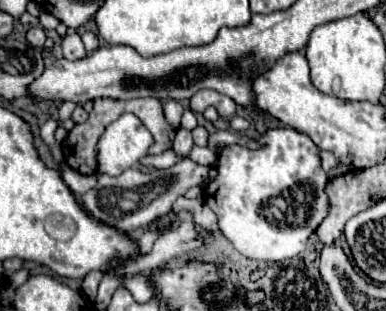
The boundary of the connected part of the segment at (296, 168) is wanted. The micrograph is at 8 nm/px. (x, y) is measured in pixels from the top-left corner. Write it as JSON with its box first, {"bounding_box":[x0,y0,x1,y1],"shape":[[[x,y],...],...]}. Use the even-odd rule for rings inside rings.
{"bounding_box":[206,127,328,261],"shape":[[[274,127],[268,129],[260,143],[264,149],[250,151],[240,145],[228,145],[218,159],[218,177],[206,187],[206,201],[218,217],[220,231],[232,241],[232,245],[250,259],[260,261],[284,261],[300,255],[306,249],[308,237],[316,231],[326,217],[328,199],[324,187],[328,183],[326,173],[320,167],[318,147],[308,135],[296,129]],[[286,189],[296,189],[304,197],[304,217],[294,217],[290,225],[274,225],[258,213],[262,201],[282,195]]]}

